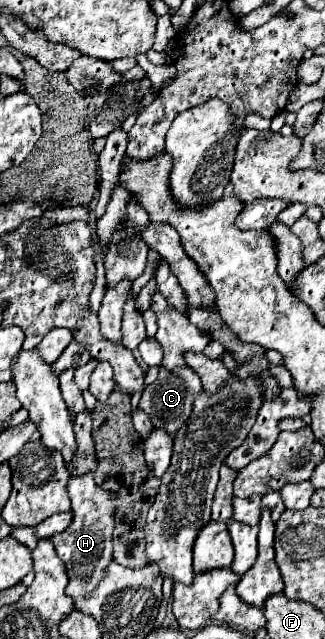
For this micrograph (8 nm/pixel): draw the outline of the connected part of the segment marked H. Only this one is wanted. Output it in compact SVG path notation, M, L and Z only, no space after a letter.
M92 474L70 478L68 482L68 496L72 500L74 522L68 530L54 536L54 548L58 556L68 566L70 584L66 594L72 598L84 596L96 588L96 584L104 578L104 570L112 562L112 530L114 530L114 508L116 508L116 494L110 494L94 484Z

